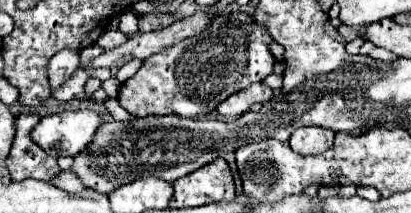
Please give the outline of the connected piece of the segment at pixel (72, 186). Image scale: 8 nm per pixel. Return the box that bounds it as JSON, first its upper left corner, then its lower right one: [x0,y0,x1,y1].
[51,172,87,192]

